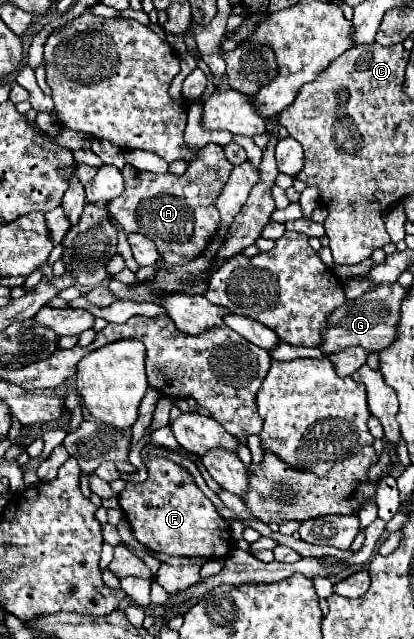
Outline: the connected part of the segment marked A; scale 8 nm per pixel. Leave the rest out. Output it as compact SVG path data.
M218 144L204 146L182 176L170 172L144 172L126 164L122 170L126 188L108 204L108 212L126 234L140 232L148 236L160 250L164 262L184 264L196 258L214 236L220 222L214 202L222 192L232 168L234 166L226 160L222 146Z

